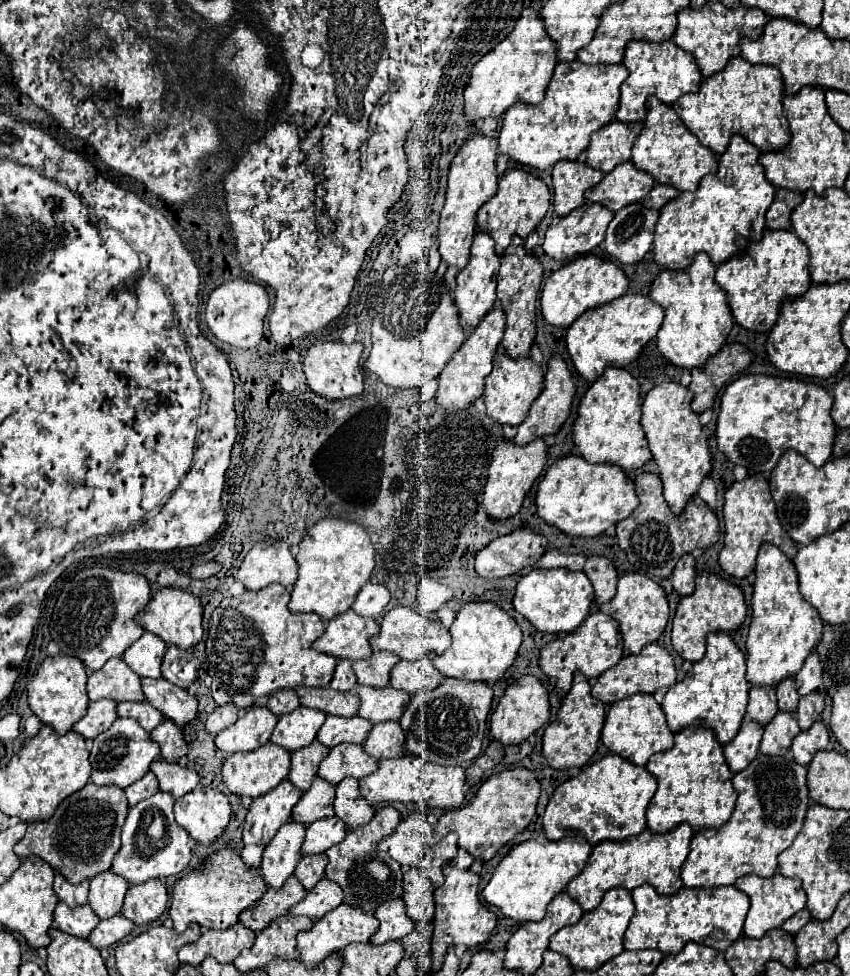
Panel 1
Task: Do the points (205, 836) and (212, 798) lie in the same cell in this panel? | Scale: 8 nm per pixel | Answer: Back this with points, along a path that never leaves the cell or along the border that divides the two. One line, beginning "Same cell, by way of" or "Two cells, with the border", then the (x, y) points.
Same cell, by way of (210, 817)

